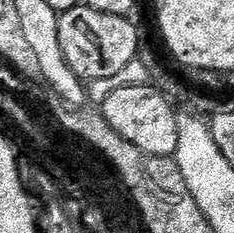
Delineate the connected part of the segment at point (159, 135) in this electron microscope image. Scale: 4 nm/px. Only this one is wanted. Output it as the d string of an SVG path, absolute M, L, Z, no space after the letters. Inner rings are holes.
M153 84L136 87L120 87L108 95L108 99L100 107L100 112L108 123L128 143L136 143L140 151L147 157L174 157L178 151L178 119L174 113L175 106L171 98Z

